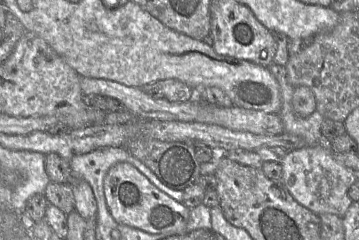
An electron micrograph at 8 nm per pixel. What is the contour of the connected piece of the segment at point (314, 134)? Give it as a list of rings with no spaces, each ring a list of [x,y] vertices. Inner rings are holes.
[[[272,63],[268,68],[279,83],[282,104],[278,114],[282,120],[284,132],[303,138],[307,145],[326,145],[321,133],[324,117],[317,110],[305,118],[296,115],[292,108],[295,87],[287,80],[285,66]]]

